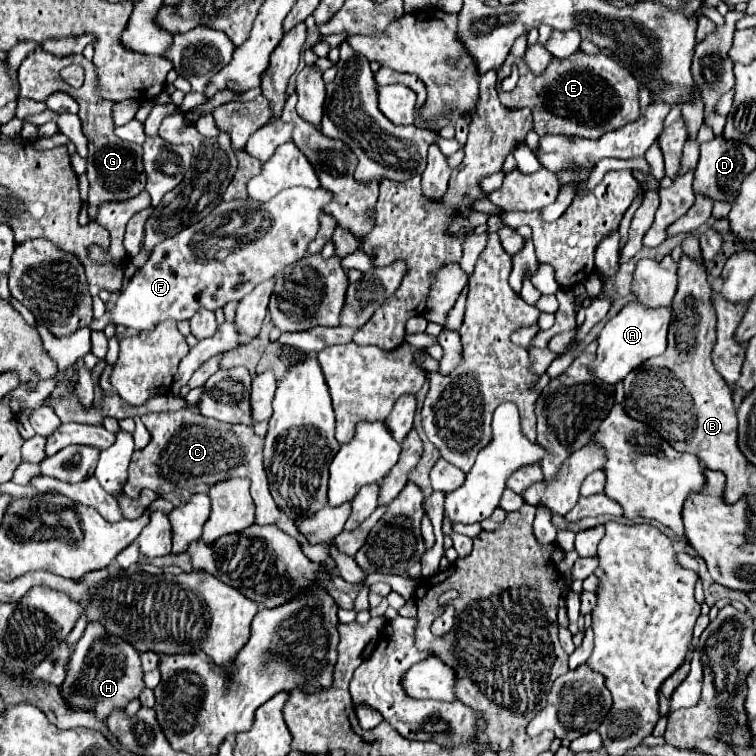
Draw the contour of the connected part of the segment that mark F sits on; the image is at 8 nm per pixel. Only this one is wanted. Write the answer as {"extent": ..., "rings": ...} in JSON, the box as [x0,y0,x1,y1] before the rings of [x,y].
{"extent":[86,187,330,331],"rings":[[[308,187],[284,189],[266,203],[254,199],[222,201],[208,217],[156,245],[148,261],[122,289],[116,305],[86,327],[104,331],[112,323],[148,331],[166,319],[190,319],[200,307],[216,311],[228,301],[240,301],[260,281],[272,279],[286,265],[306,255],[308,243],[318,233],[322,207],[328,201],[330,193],[326,189]]]}

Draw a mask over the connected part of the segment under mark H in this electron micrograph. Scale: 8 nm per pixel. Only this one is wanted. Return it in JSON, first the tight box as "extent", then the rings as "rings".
{"extent":[60,621,144,721],"rings":[[[90,621],[74,647],[72,665],[68,665],[68,677],[60,689],[72,709],[92,709],[92,713],[104,721],[112,709],[124,709],[126,703],[136,699],[144,689],[138,651],[122,637],[108,633],[98,621]]]}

